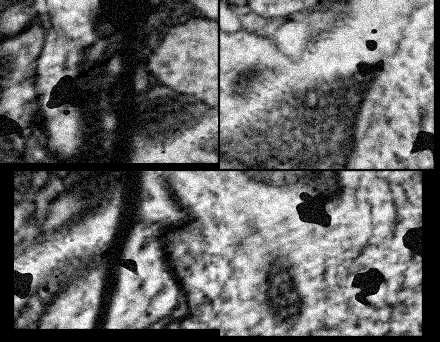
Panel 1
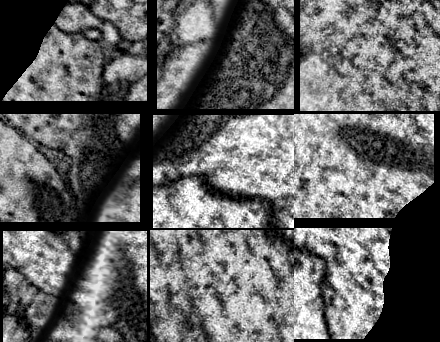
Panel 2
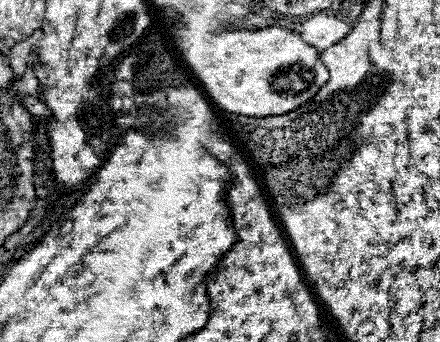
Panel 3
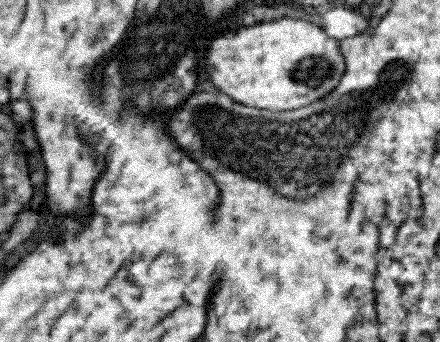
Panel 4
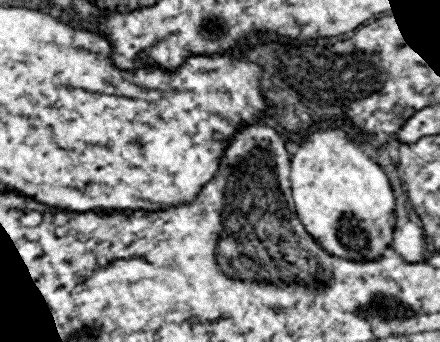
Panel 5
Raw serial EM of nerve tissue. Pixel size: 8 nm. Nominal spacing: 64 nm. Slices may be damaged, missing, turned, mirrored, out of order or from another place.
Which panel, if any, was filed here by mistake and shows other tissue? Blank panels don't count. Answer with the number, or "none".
none

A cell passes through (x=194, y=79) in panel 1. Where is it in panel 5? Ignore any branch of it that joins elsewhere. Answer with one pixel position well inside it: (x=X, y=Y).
(x=346, y=203)

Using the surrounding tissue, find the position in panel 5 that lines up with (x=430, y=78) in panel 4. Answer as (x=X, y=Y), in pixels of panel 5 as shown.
(x=389, y=332)

